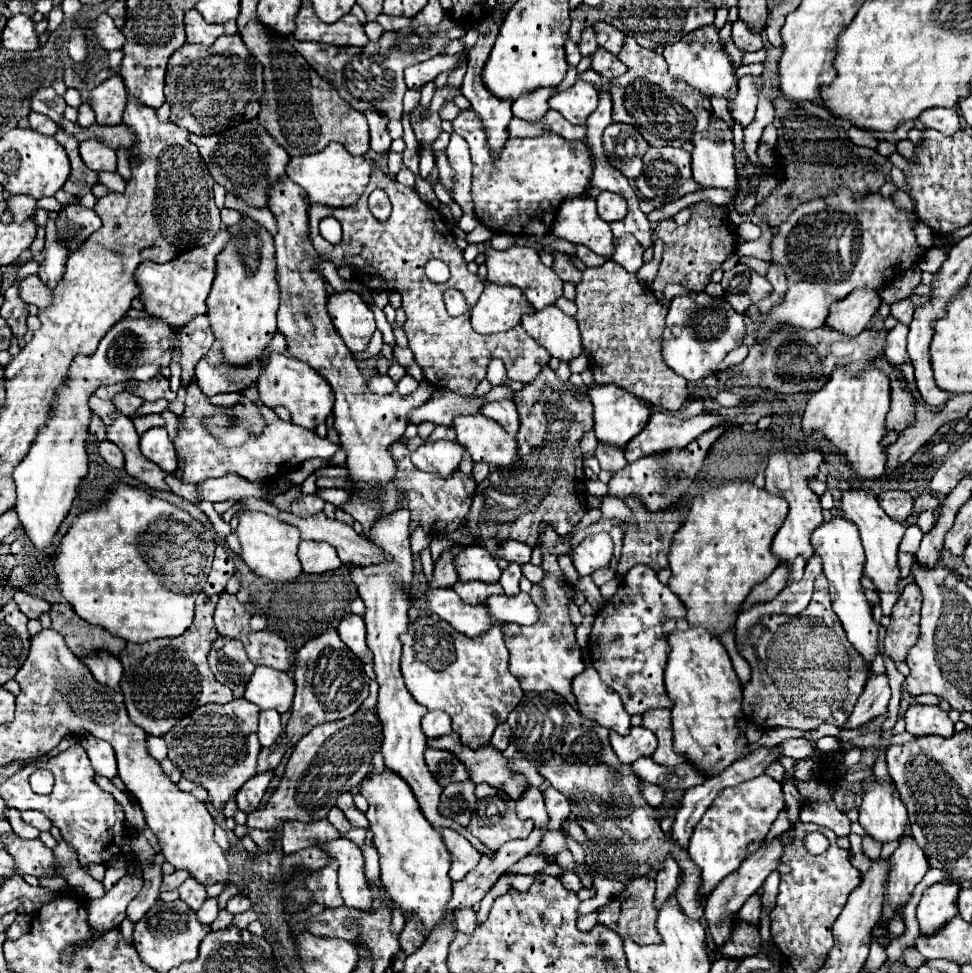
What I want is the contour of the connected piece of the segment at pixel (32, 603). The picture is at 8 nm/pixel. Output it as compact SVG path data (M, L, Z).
M20 588L14 590L14 600L16 600L16 604L20 606L20 610L22 610L28 618L38 618L42 612L48 612L48 610L50 610L50 604L48 604L46 600L36 598L36 596L20 590Z

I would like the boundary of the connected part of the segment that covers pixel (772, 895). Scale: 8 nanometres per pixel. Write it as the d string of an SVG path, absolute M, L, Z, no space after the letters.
M774 870L768 878L766 878L766 882L764 882L764 892L762 892L762 908L766 910L766 912L770 912L772 908L774 908L774 904L776 904L776 896L778 896L778 882L780 882L780 872L778 870Z

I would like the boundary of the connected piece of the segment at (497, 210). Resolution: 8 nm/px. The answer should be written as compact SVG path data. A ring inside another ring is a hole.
M472 110L460 112L452 124L454 132L468 142L472 154L474 214L494 232L514 236L548 234L562 200L584 194L590 184L592 154L580 140L570 142L552 132L538 138L508 138L504 152L500 156L492 156L484 140L484 130L476 124L476 114Z

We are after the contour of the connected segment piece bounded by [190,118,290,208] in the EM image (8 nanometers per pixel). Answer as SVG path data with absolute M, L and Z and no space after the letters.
M256 118L240 122L238 126L212 136L190 134L190 140L194 140L194 144L198 146L212 178L222 184L226 192L232 192L234 196L256 208L268 206L268 188L272 188L280 178L286 176L286 166L290 162L288 152L280 144L276 144L272 134Z

